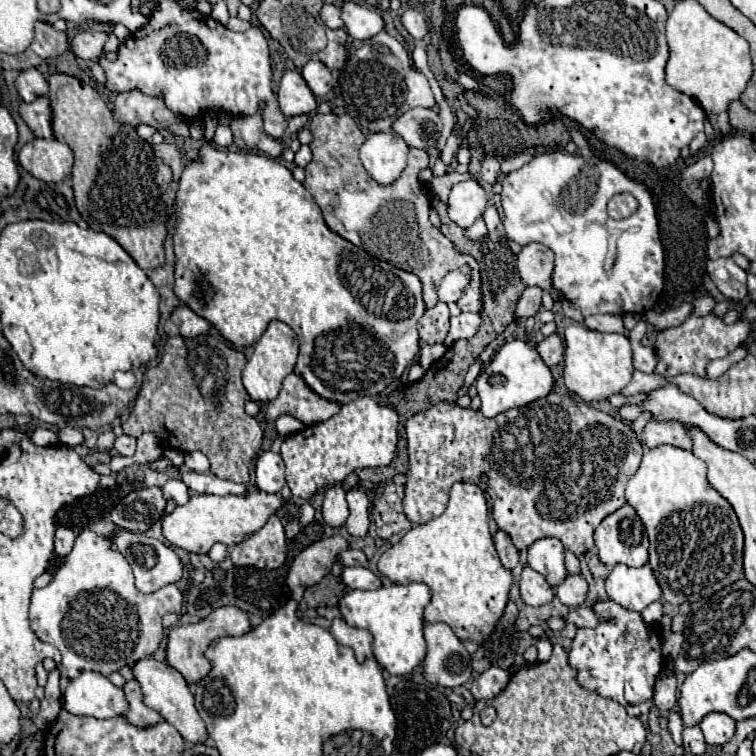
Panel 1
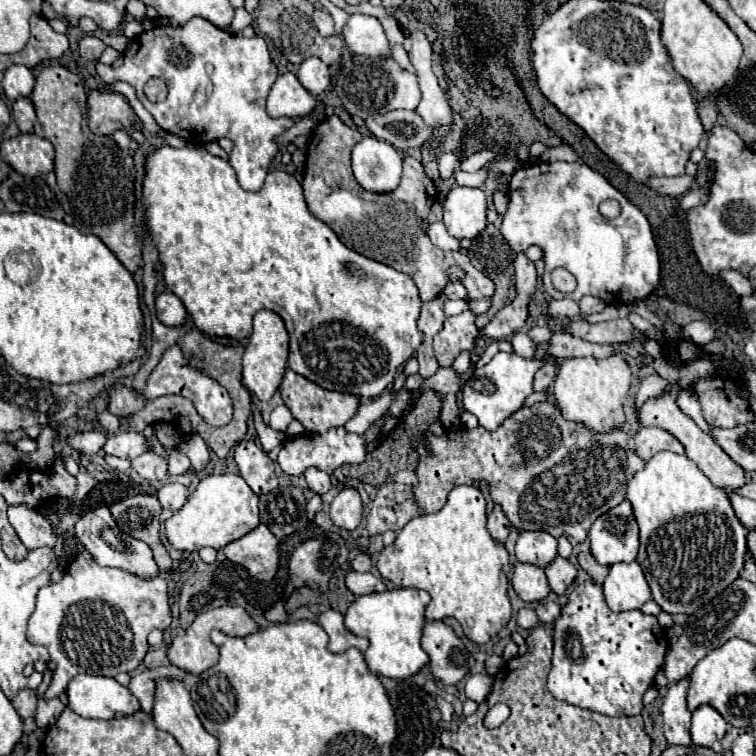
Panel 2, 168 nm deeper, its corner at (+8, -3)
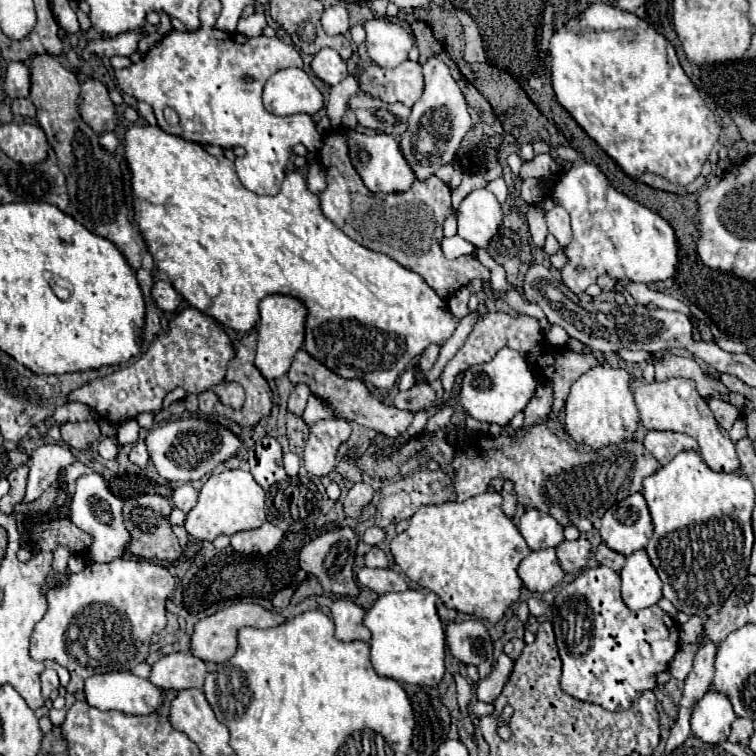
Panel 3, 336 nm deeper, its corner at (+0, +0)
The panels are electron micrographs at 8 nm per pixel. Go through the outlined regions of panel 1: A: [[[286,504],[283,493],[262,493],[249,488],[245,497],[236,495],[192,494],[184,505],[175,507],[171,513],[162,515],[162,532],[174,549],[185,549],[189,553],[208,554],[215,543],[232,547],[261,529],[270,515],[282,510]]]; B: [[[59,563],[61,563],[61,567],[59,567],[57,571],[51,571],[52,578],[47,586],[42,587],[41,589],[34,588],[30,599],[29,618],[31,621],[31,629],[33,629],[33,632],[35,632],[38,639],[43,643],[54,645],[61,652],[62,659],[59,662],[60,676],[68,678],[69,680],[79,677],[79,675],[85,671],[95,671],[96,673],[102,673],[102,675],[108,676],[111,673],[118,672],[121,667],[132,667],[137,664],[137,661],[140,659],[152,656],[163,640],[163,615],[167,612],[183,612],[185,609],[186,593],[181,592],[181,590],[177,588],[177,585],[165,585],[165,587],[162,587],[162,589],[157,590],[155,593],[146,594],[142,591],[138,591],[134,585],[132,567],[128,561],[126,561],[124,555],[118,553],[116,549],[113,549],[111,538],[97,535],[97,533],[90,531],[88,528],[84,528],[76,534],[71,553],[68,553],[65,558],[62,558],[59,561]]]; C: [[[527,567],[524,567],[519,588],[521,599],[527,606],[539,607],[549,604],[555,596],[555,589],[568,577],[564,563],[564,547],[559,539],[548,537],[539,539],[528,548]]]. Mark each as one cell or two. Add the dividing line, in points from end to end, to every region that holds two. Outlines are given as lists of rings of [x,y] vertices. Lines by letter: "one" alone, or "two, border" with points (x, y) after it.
A: one
B: one
C: two, border (527, 566), (536, 570), (553, 590)

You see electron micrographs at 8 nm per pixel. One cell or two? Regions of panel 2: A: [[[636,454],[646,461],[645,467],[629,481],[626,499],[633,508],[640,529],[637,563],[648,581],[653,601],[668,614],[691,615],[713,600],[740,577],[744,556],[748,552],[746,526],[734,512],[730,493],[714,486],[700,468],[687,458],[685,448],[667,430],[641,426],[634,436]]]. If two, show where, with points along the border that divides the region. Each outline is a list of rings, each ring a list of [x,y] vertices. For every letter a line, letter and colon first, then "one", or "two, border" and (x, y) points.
A: two, border (685, 455), (670, 450), (662, 450), (646, 461)

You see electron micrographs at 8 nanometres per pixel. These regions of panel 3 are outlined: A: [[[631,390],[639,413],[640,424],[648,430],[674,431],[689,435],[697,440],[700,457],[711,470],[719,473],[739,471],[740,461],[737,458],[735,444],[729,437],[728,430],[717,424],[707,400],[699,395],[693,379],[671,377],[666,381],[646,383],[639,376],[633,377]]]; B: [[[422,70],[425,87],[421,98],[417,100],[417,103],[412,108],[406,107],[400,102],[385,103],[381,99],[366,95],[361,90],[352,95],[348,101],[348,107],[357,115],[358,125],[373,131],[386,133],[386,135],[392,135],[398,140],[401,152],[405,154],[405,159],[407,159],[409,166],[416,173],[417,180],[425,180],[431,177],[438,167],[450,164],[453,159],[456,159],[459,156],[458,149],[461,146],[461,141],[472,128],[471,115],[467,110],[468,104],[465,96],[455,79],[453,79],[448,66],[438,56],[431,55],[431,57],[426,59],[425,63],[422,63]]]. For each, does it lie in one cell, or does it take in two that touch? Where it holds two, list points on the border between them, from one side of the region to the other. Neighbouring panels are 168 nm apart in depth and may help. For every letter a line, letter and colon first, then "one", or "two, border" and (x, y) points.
A: one
B: two, border (411, 108), (407, 127), (400, 135), (399, 140)

